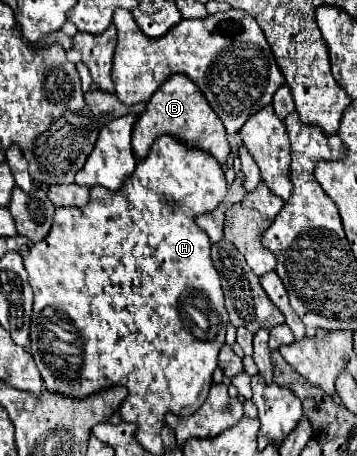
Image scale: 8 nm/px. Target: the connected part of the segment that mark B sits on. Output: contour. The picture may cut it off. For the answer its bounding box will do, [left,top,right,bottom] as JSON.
[131,76,231,164]

